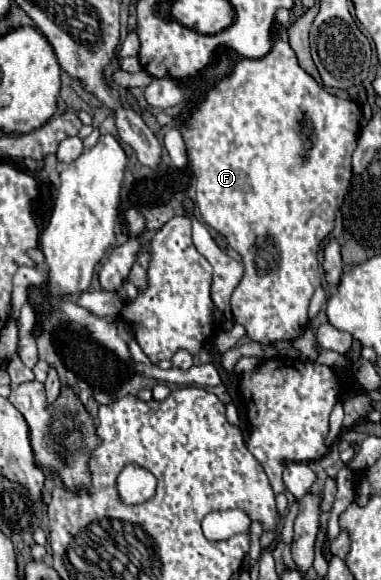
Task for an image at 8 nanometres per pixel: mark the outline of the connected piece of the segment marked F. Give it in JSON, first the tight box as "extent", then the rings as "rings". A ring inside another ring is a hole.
{"extent":[177,38,361,344],"rings":[[[277,38],[271,52],[261,58],[261,60],[237,60],[231,66],[229,76],[225,76],[223,80],[215,82],[203,96],[203,100],[199,104],[195,104],[189,110],[189,118],[183,124],[177,124],[179,132],[183,134],[185,140],[185,148],[187,148],[187,158],[191,164],[191,170],[197,178],[197,208],[201,212],[201,218],[205,224],[209,224],[213,230],[219,230],[219,234],[225,236],[227,244],[241,254],[243,258],[243,266],[245,266],[245,274],[239,282],[239,286],[235,288],[233,296],[231,296],[231,310],[233,310],[233,318],[237,324],[245,326],[247,336],[259,344],[271,344],[271,342],[279,342],[279,340],[295,340],[297,336],[301,336],[307,328],[307,308],[309,308],[309,300],[315,292],[315,288],[321,284],[321,276],[319,276],[319,262],[317,262],[317,252],[321,242],[331,234],[333,230],[333,206],[335,210],[339,210],[343,196],[347,194],[349,182],[351,182],[351,154],[357,146],[357,138],[359,138],[359,124],[361,122],[361,106],[355,100],[345,100],[345,98],[337,98],[333,94],[329,94],[313,76],[309,76],[297,62],[297,56],[293,52],[293,48],[289,46],[289,42],[285,38]]]}

